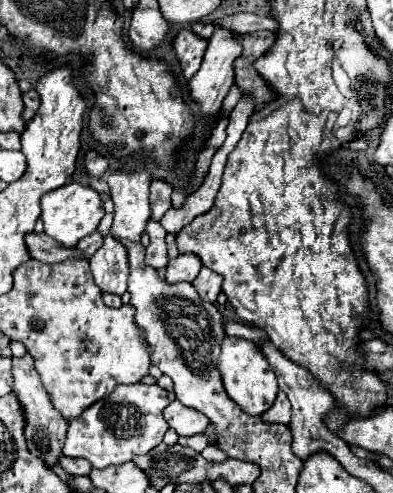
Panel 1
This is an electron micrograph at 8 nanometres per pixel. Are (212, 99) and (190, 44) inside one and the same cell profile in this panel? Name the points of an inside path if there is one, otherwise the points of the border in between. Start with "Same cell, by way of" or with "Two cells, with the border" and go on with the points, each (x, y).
Two cells, with the border (188, 81), (200, 69), (208, 47), (208, 40)

